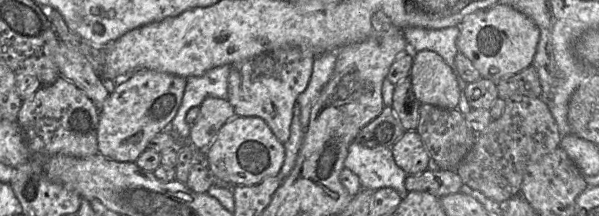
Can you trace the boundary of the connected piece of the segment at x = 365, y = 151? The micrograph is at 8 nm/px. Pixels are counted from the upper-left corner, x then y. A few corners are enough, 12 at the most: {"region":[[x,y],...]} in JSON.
{"region":[[354,141],[344,167],[362,189],[389,187],[402,199],[407,174],[392,147],[368,148]]}

